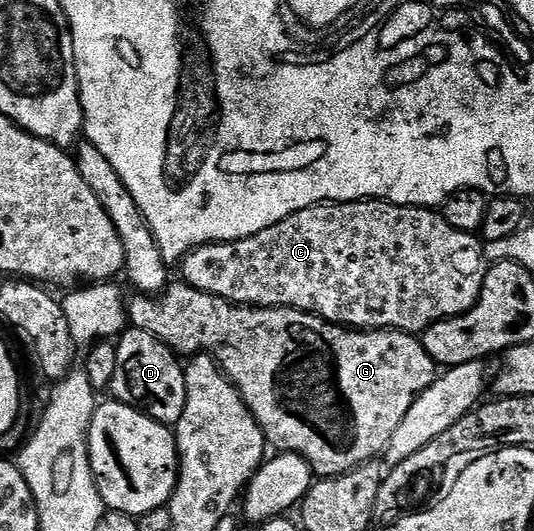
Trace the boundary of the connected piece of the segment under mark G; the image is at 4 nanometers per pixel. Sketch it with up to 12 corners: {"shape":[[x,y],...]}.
{"shape":[[183,280],[131,325],[210,354],[273,451],[383,455],[436,362],[415,334]]}

